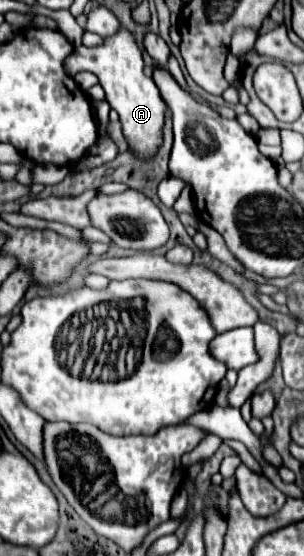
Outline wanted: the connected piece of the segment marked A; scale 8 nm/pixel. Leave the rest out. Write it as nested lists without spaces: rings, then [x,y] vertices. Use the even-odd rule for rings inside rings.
[[[121,28],[111,38],[105,38],[105,44],[97,48],[87,48],[87,46],[75,48],[73,54],[65,60],[65,70],[69,70],[71,76],[75,76],[81,70],[89,70],[99,78],[99,84],[103,86],[107,96],[105,100],[119,114],[123,136],[129,144],[129,152],[135,158],[149,160],[153,158],[153,154],[157,154],[157,146],[161,146],[161,126],[165,124],[167,106],[153,78],[143,74],[141,50],[125,28]]]

